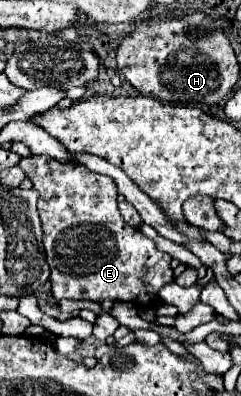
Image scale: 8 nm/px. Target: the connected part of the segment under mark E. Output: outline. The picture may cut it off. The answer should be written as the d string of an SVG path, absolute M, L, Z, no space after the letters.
M49 156L19 160L33 188L39 192L43 246L51 268L51 292L57 300L123 300L141 306L141 296L155 300L157 290L173 282L171 256L157 250L155 242L123 222L117 208L113 178L95 174L85 166L59 164Z

